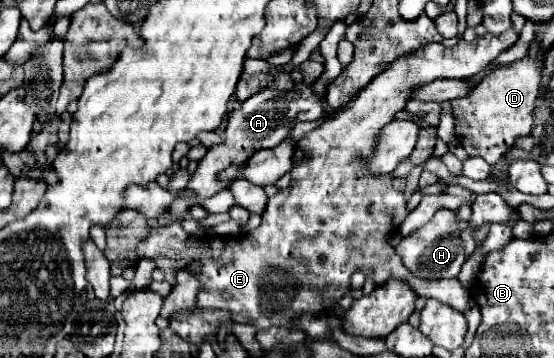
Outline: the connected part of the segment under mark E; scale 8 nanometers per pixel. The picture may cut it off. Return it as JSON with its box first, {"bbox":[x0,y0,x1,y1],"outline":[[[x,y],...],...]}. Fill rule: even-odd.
{"bbox":[137,28,519,330],"outline":[[[511,28],[501,36],[477,36],[473,42],[461,40],[453,48],[445,48],[441,42],[425,44],[425,48],[405,54],[397,58],[385,72],[375,76],[361,92],[355,92],[333,116],[325,118],[325,122],[303,134],[297,142],[297,162],[291,170],[291,184],[285,190],[279,190],[275,196],[267,200],[263,222],[257,230],[249,232],[247,236],[231,238],[203,238],[197,246],[187,246],[189,234],[181,228],[179,222],[169,226],[153,228],[151,234],[139,242],[137,256],[139,258],[155,258],[157,268],[165,270],[165,280],[175,284],[175,272],[185,268],[191,260],[199,260],[203,264],[203,274],[197,274],[201,282],[201,290],[197,294],[197,308],[219,308],[229,310],[233,322],[241,324],[255,324],[259,330],[269,326],[285,326],[289,328],[291,322],[301,314],[323,314],[325,306],[339,302],[343,294],[349,290],[349,278],[355,270],[363,270],[365,276],[371,276],[377,284],[383,284],[389,276],[397,280],[407,280],[413,284],[418,297],[435,298],[441,304],[449,304],[451,308],[463,312],[469,306],[469,292],[463,284],[453,280],[417,280],[395,254],[393,246],[387,244],[387,238],[397,230],[397,226],[407,216],[407,198],[403,192],[393,188],[393,176],[373,176],[369,168],[365,168],[363,158],[375,152],[375,140],[385,124],[389,124],[399,110],[405,108],[407,100],[421,84],[429,84],[437,78],[471,78],[477,72],[485,70],[485,66],[495,60],[505,48],[509,48],[519,34]]]}

